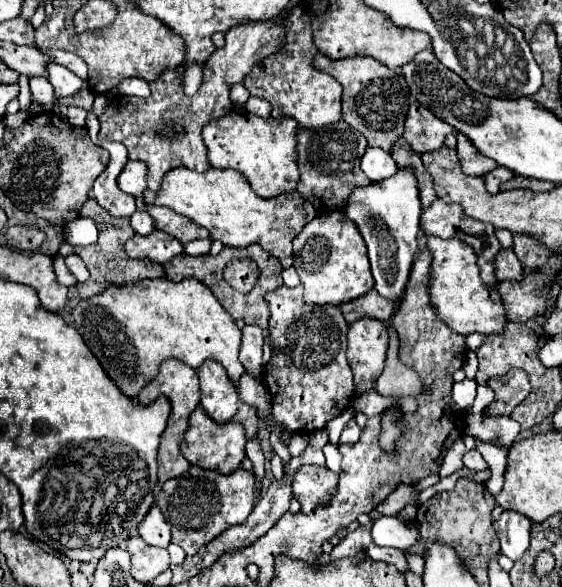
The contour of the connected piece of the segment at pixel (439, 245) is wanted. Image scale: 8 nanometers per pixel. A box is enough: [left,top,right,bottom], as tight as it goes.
[426,238,508,334]

